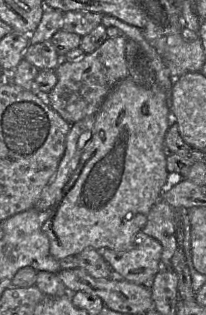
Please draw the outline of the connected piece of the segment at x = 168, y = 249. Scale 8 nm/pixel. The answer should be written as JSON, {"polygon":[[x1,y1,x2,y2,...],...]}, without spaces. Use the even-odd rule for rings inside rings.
{"polygon":[[159,199,147,215,147,223,142,228,142,235,153,237,161,243,163,265,170,265,170,261,177,249,176,211,166,201]]}

